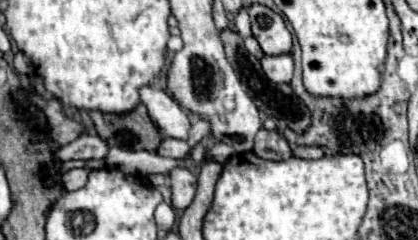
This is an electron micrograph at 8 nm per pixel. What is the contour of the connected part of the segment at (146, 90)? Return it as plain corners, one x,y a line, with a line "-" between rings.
143,86
139,88
139,98
147,106
147,114
163,138
187,138
191,122
183,108
165,90

